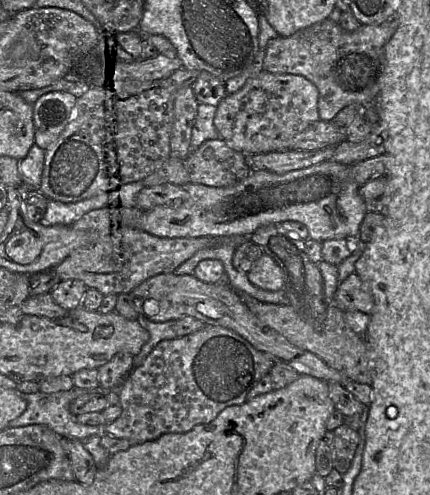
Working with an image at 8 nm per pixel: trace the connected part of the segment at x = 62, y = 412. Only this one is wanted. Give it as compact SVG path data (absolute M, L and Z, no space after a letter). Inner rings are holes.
M73 386L66 391L55 393L35 393L23 395L27 401L25 411L12 420L8 427L21 427L33 424L45 425L62 437L84 440L92 435L102 435L102 426L84 425L75 421L69 411L70 403L88 390Z

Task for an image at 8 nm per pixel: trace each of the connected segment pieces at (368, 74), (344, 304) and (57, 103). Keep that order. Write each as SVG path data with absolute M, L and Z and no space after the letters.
M394 16L381 24L365 25L358 30L348 32L339 22L329 17L313 25L302 28L291 36L279 36L269 40L263 62L263 70L271 73L302 75L316 85L319 90L319 117L331 121L345 106L352 103L370 105L379 92L379 77L384 68L384 47L398 28L398 19Z
M356 271L339 283L334 294L334 304L343 311L360 311L371 315L374 308L372 294Z
M53 91L40 96L33 104L34 143L46 150L67 125L76 95Z

